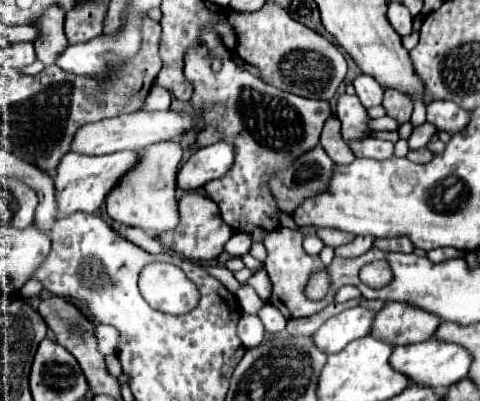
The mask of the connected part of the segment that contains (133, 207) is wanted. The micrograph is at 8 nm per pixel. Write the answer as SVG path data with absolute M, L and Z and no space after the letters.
M176 142L148 146L148 150L142 152L142 166L138 166L138 170L132 170L132 174L122 180L122 186L118 186L118 190L114 190L110 198L106 198L108 216L126 228L142 228L154 238L160 238L162 232L174 230L180 224L176 198L176 174L180 158L182 148Z

